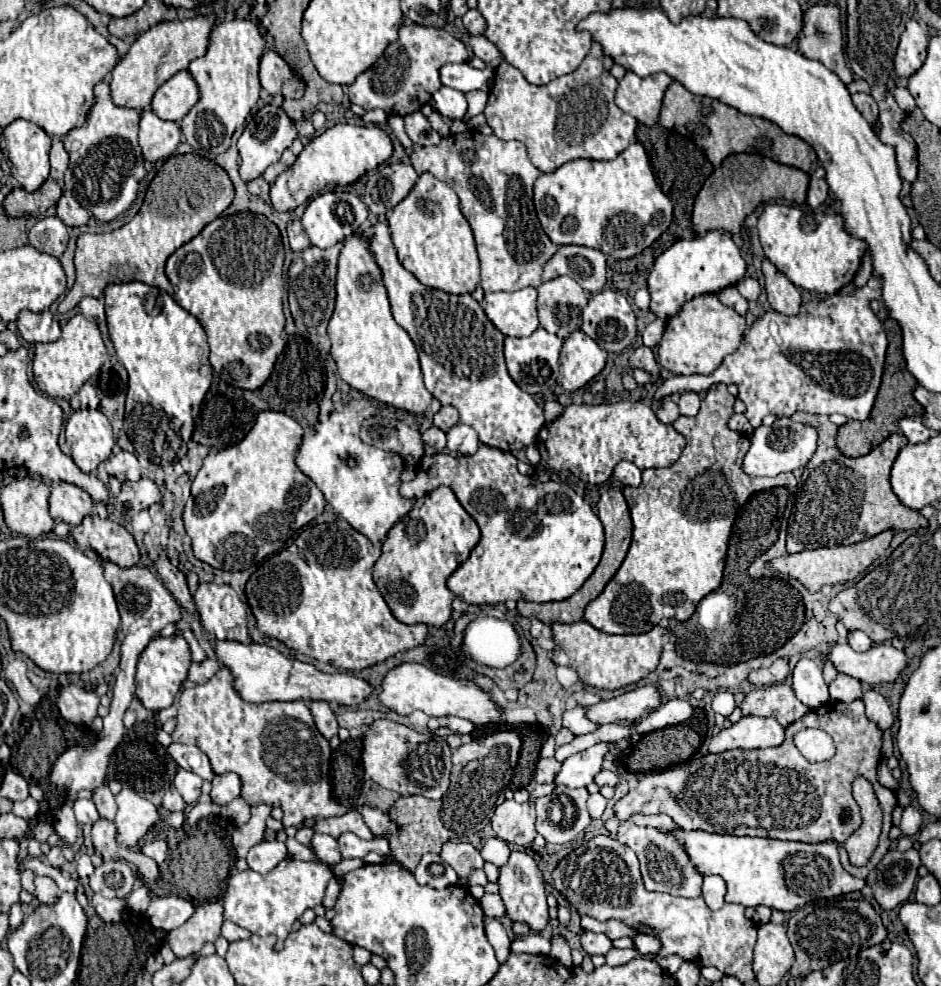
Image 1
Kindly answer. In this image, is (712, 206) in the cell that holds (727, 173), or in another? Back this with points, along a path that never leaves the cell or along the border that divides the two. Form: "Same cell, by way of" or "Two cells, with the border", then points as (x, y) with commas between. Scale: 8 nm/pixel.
Same cell, by way of (714, 189)

